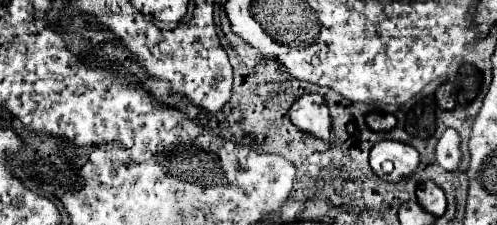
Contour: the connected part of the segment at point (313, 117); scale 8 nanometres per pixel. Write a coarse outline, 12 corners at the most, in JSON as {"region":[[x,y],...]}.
{"region":[[303,95],[291,107],[291,123],[331,145],[329,105]]}

